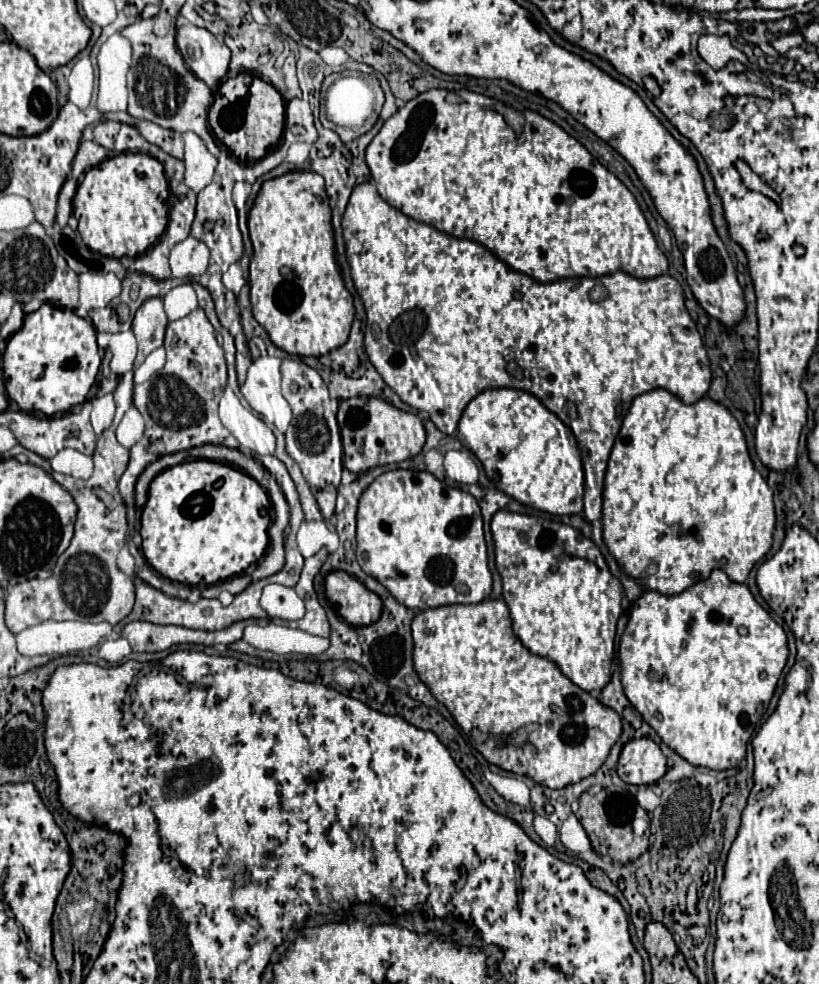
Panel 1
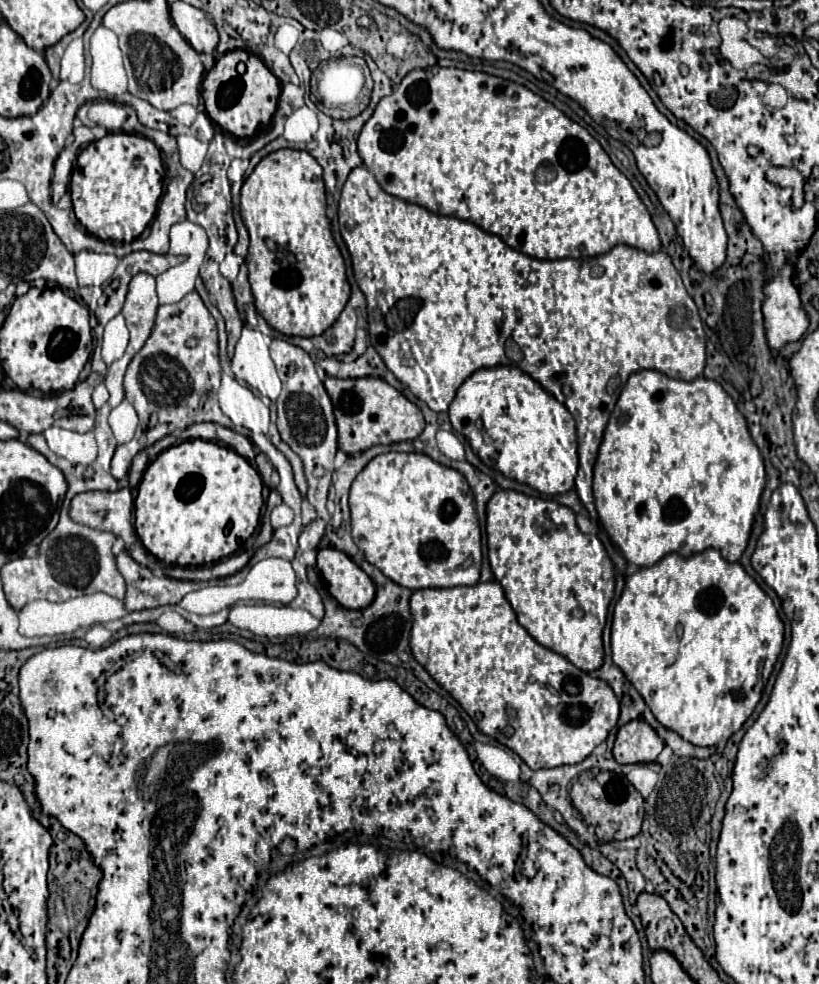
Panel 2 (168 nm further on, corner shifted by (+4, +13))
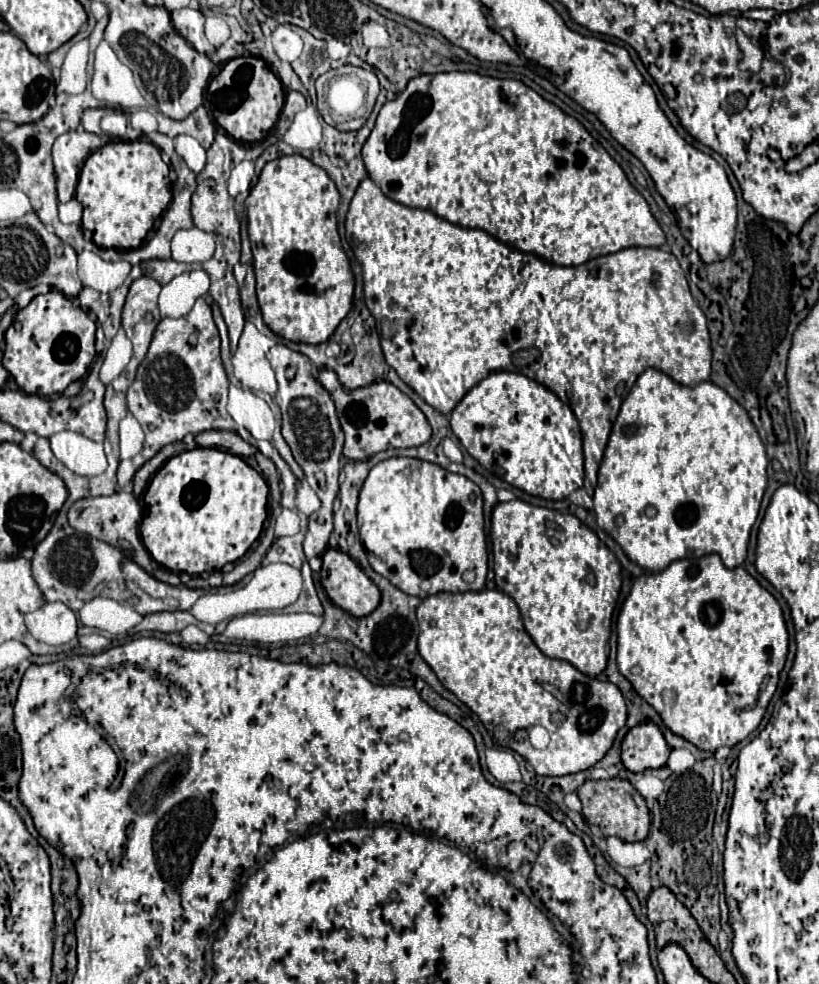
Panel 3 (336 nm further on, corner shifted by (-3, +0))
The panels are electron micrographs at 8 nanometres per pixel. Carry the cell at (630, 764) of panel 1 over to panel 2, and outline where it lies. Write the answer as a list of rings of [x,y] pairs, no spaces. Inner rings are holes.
[[[630,721],[620,727],[612,753],[620,765],[632,765],[654,763],[662,749],[664,741],[646,721]]]

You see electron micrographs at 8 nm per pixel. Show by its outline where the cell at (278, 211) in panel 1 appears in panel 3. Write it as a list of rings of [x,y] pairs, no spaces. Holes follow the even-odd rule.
[[[299,154],[281,156],[267,162],[259,174],[257,184],[251,188],[251,194],[245,200],[253,268],[257,276],[257,300],[265,324],[285,340],[307,344],[327,342],[339,322],[351,310],[353,272],[347,254],[341,248],[337,232],[337,206],[339,192],[335,188],[335,182],[327,176],[323,168]]]

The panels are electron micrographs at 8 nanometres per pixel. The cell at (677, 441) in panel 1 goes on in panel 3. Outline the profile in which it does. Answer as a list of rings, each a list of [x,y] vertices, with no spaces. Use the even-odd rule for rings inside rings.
[[[649,368],[645,370],[635,386],[631,388],[631,392],[627,394],[627,398],[621,404],[619,416],[613,424],[611,436],[609,436],[609,444],[605,448],[605,456],[601,460],[599,466],[599,474],[597,474],[597,486],[593,492],[593,512],[597,516],[597,524],[613,538],[619,542],[619,546],[623,548],[623,552],[641,568],[645,568],[647,572],[657,572],[657,570],[665,570],[665,566],[669,566],[669,562],[681,560],[681,558],[699,558],[703,554],[719,554],[723,564],[727,568],[735,568],[739,564],[743,564],[745,556],[747,556],[747,542],[749,542],[749,532],[757,520],[759,508],[761,508],[761,498],[763,492],[767,488],[767,455],[766,447],[759,434],[757,428],[753,426],[747,410],[733,400],[723,388],[719,388],[713,382],[701,382],[697,386],[683,386],[677,384],[673,378],[669,378],[667,374],[663,374],[661,370]]]

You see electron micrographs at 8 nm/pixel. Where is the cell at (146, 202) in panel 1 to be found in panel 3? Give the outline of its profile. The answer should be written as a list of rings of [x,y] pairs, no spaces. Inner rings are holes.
[[[113,140],[95,150],[83,164],[79,174],[79,184],[75,198],[83,206],[83,228],[91,232],[93,242],[99,248],[115,248],[115,250],[131,250],[137,248],[147,232],[155,226],[167,204],[171,202],[171,180],[169,166],[161,160],[161,152],[149,140]]]

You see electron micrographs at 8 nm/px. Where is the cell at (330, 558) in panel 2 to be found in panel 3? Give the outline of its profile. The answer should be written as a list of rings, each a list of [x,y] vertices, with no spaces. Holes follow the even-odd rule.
[[[327,548],[325,554],[323,554],[323,566],[321,566],[321,584],[323,588],[327,590],[329,598],[339,606],[343,608],[345,612],[361,618],[361,616],[367,616],[371,614],[377,606],[379,606],[379,600],[381,600],[381,594],[377,590],[377,586],[371,582],[371,578],[357,566],[357,562],[353,562],[349,558],[349,554],[337,550],[337,548]]]

